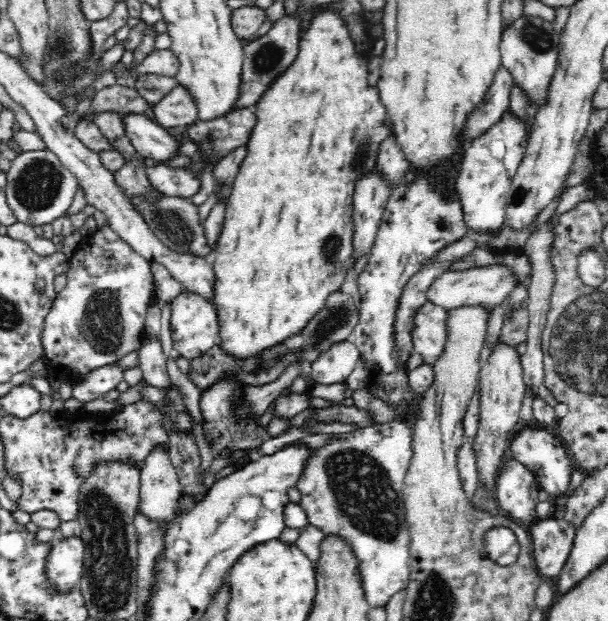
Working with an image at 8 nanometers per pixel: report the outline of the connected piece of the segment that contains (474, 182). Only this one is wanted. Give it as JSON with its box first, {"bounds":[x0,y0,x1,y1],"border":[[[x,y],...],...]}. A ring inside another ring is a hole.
{"bounds":[456,112,526,236],"border":[[[508,112],[486,134],[480,135],[462,150],[464,160],[461,161],[456,183],[464,206],[466,230],[484,236],[496,235],[504,228],[508,190],[526,144],[524,125]]]}

